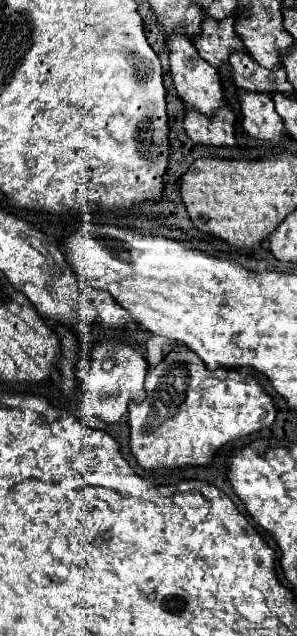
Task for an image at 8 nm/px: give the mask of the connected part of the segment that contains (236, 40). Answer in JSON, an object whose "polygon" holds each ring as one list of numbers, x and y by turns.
{"polygon":[[204,16,202,40,198,40,196,50,214,68,218,68,222,62,228,62,230,54,246,52,240,36,234,30,234,18,216,22,210,20,210,16]]}

